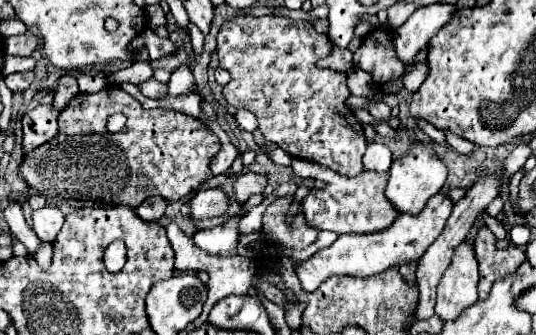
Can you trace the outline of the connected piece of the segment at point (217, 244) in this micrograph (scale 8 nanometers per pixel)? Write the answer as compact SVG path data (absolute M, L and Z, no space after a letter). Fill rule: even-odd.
M240 218L229 220L222 226L216 228L208 228L208 230L198 230L194 234L194 242L206 250L212 252L216 256L232 256L234 248L236 248L236 240L238 240L238 222Z

